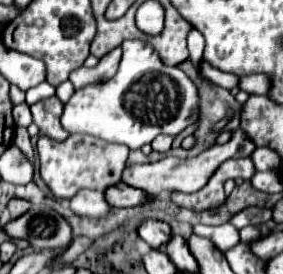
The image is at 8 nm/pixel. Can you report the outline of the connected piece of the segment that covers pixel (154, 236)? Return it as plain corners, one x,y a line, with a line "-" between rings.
144,220
138,224
138,236
148,242
152,248
164,248
164,244
170,240
172,232
166,222
160,220

